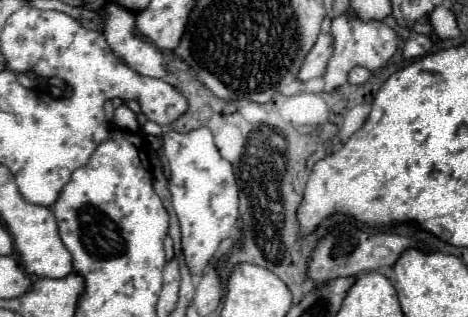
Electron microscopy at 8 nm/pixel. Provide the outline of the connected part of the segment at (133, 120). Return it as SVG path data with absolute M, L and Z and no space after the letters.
M123 104L115 110L115 116L113 116L113 122L115 126L119 126L121 130L125 132L137 132L139 130L139 124L137 124L137 116Z

